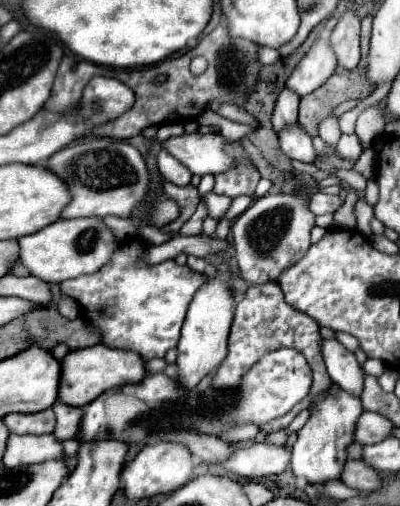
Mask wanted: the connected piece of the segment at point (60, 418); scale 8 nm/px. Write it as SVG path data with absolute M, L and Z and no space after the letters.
M56 401L52 405L52 409L56 411L56 431L54 431L54 435L62 441L80 439L80 423L82 423L84 411L80 407L70 407L70 405L64 405L60 401Z

